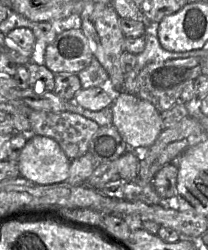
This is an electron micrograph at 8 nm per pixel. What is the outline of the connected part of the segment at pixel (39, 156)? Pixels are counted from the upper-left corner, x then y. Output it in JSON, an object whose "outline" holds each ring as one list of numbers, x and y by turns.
{"outline":[[35,135,28,139,17,162,20,176,35,184,67,182,70,160,49,137]]}

